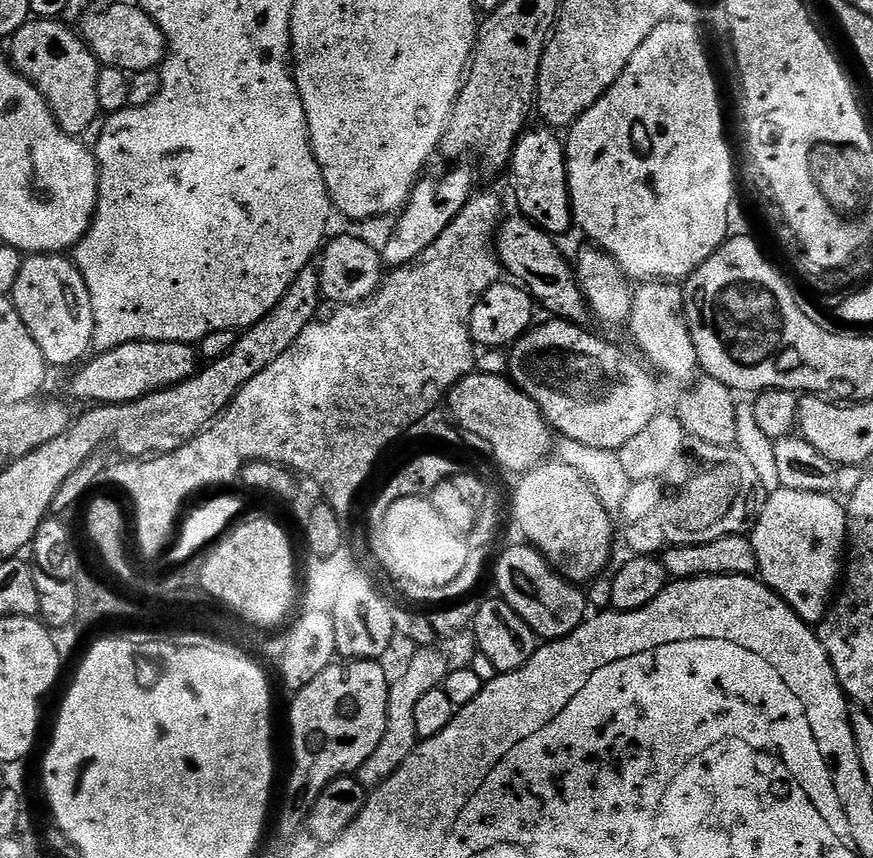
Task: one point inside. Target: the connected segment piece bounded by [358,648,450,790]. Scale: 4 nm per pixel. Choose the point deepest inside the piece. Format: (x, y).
(428, 668)

